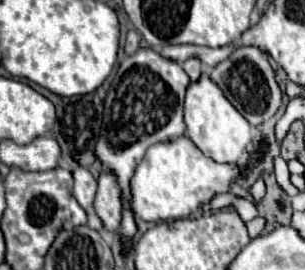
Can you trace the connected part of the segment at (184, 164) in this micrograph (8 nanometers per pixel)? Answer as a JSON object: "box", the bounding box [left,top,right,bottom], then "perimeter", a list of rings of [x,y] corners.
{"box":[131,135,265,223],"perimeter":[[[187,135],[177,137],[177,141],[155,143],[147,149],[143,161],[137,165],[131,177],[131,193],[133,193],[131,209],[135,211],[135,217],[145,219],[149,223],[189,217],[201,205],[209,203],[215,195],[227,193],[231,183],[239,181],[241,177],[249,177],[251,165],[261,161],[263,153],[265,143],[261,141],[257,151],[247,153],[249,165],[237,165],[237,163],[217,163],[211,157],[205,157]]]}

